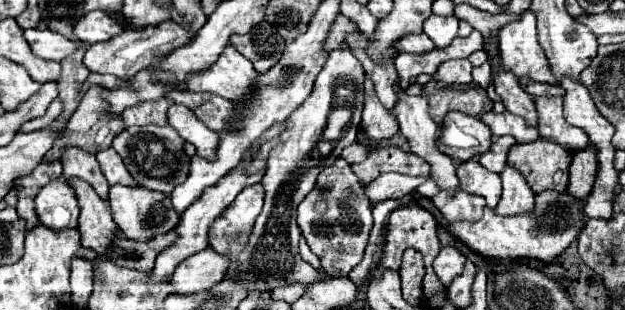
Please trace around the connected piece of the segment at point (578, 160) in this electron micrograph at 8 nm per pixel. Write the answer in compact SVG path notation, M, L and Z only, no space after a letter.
M594 147L574 153L570 163L570 183L566 191L576 199L586 199L594 187L596 173L598 173L598 159Z

